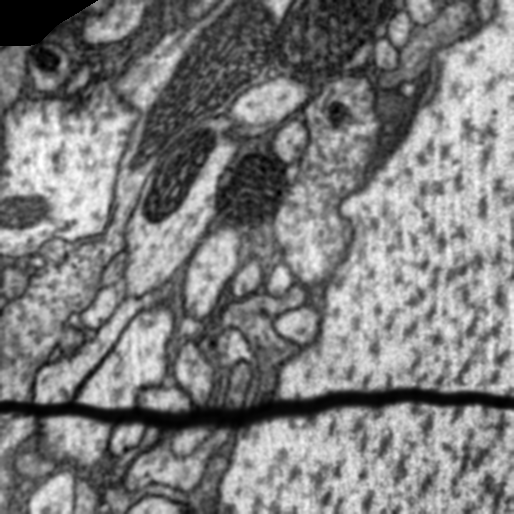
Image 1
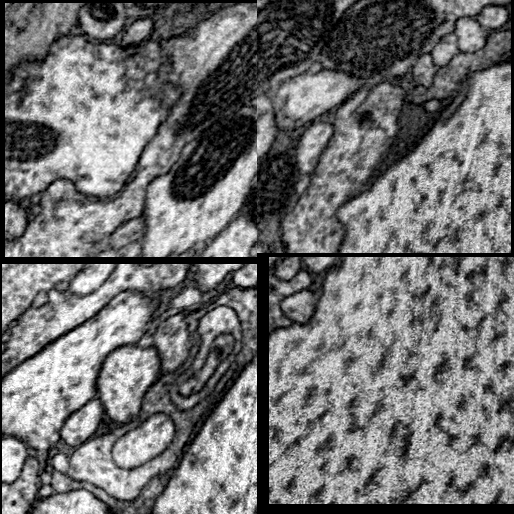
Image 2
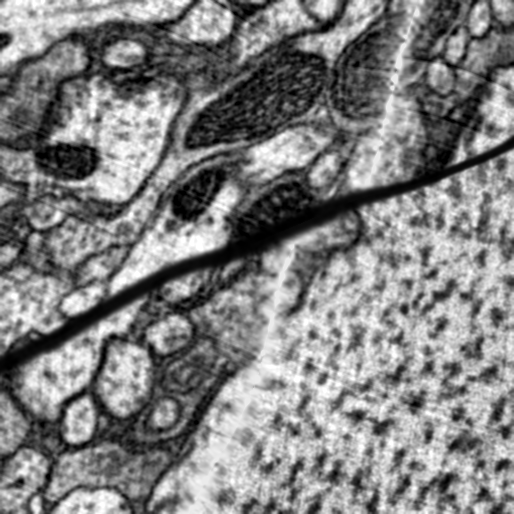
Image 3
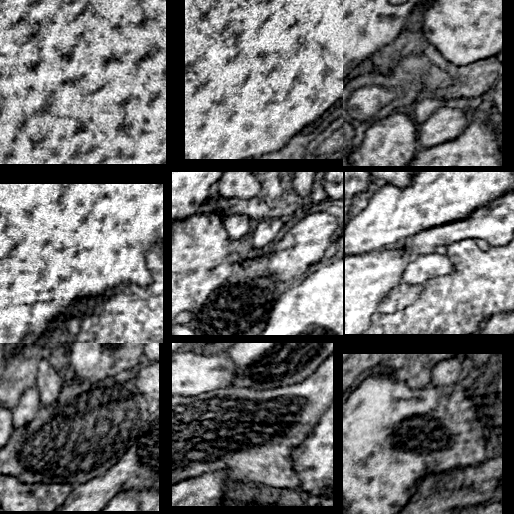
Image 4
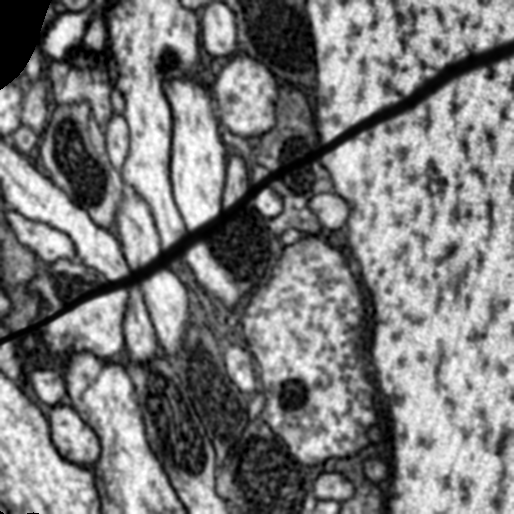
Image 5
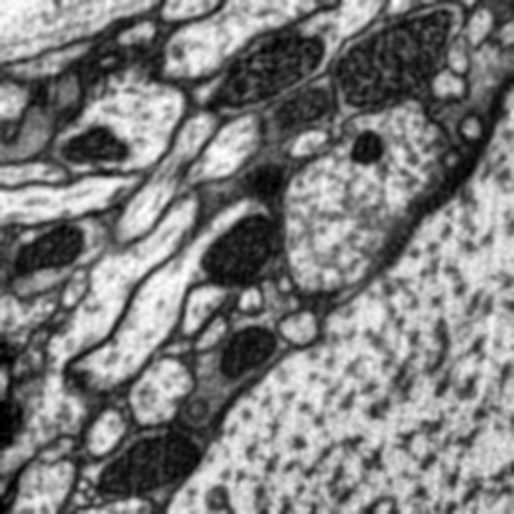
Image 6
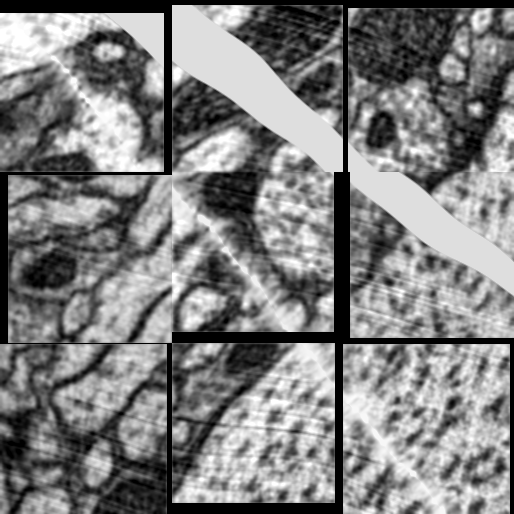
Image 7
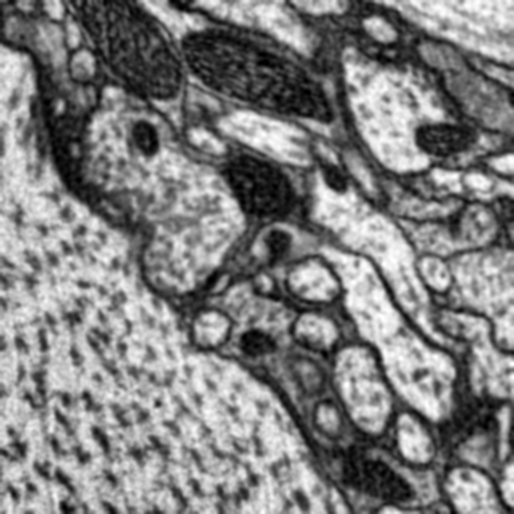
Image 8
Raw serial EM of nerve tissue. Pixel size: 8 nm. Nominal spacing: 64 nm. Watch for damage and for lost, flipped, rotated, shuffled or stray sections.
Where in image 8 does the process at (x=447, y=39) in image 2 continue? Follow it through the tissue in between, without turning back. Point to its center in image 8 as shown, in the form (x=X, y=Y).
(x=74, y=37)

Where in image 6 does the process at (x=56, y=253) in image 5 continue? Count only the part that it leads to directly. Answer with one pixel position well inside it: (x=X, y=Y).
(x=16, y=176)

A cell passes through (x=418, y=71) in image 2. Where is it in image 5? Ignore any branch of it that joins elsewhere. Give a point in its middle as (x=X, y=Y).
(x=328, y=486)

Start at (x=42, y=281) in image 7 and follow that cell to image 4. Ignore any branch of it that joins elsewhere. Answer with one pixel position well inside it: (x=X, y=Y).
(x=398, y=296)

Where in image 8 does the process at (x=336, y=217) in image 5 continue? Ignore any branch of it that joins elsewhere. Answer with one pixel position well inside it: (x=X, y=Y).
(x=208, y=330)

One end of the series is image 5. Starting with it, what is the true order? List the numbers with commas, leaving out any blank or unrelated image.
5, 6, 7, 8, 3, 4, 1, 2

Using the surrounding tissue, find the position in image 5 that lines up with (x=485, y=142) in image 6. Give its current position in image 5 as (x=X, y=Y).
(x=386, y=465)

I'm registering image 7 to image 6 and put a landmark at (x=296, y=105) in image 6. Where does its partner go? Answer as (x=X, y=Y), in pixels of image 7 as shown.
(x=313, y=77)

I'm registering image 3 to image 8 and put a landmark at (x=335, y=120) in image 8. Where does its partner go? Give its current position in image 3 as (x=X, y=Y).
(x=192, y=144)

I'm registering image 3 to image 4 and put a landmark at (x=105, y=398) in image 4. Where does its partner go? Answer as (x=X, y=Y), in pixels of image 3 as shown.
(x=371, y=100)

